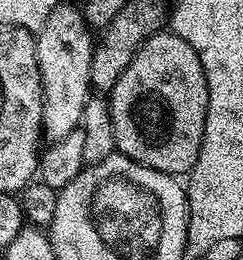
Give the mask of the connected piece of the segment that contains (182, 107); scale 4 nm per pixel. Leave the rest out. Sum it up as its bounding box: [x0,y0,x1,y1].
[108,29,208,177]

